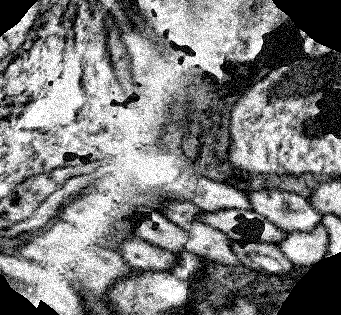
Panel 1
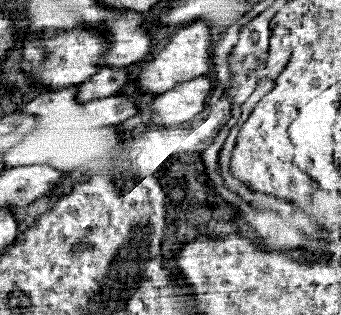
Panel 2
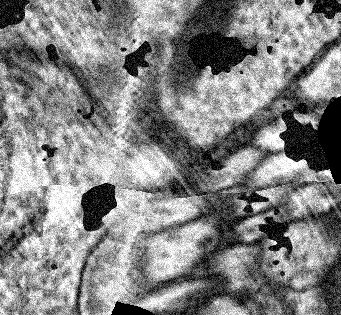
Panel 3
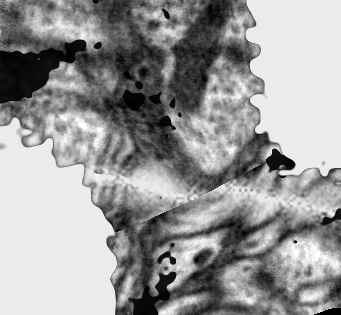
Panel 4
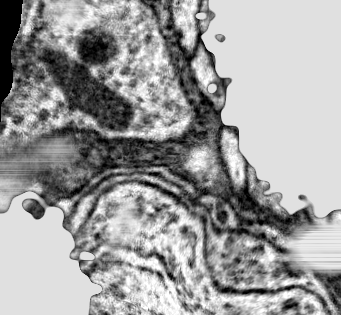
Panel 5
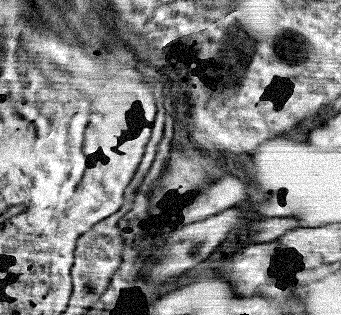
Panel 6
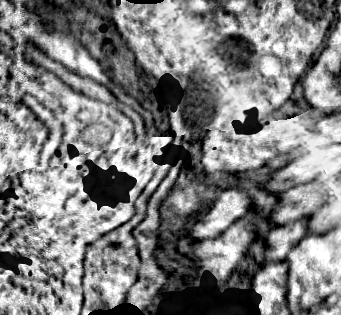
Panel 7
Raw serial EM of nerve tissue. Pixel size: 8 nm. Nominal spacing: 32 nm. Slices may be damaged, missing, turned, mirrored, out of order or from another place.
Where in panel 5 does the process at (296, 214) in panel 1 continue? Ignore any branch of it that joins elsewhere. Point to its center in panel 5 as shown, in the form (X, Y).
(184, 7)

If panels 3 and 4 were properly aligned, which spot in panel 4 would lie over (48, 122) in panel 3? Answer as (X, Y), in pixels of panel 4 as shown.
(38, 110)

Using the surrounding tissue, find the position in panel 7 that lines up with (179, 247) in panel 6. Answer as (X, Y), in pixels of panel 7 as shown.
(199, 264)

